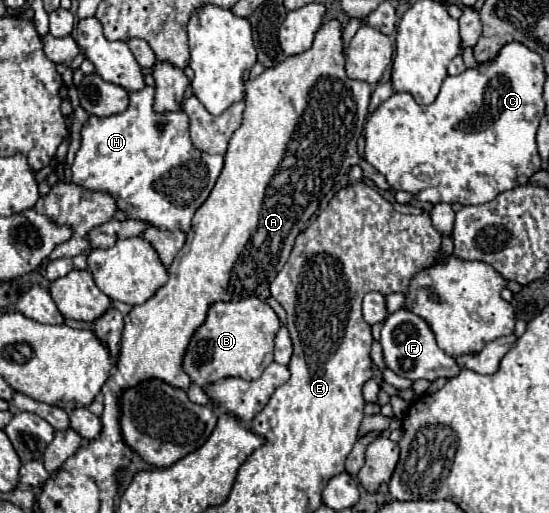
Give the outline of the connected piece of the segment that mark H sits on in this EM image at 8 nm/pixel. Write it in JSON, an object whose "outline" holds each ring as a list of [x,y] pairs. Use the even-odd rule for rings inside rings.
{"outline":[[[153,87],[131,93],[125,113],[105,119],[89,117],[83,123],[81,149],[75,155],[71,179],[85,189],[113,191],[117,207],[131,219],[187,233],[193,213],[209,197],[223,169],[223,155],[209,155],[195,149],[187,133],[169,137],[169,121],[189,121],[189,117],[183,111],[165,115],[155,113],[153,93]],[[159,123],[167,123],[163,131]]]}

